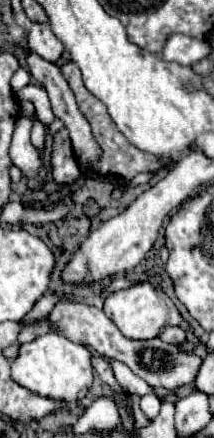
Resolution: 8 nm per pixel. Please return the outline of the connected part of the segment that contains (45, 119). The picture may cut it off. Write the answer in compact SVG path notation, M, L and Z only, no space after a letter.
M29 84L25 88L21 88L17 92L17 98L19 100L29 100L35 104L35 110L37 110L37 118L47 126L49 122L53 122L53 112L51 112L51 104L49 104L49 98L47 98L47 92L43 88L39 88L37 84Z

